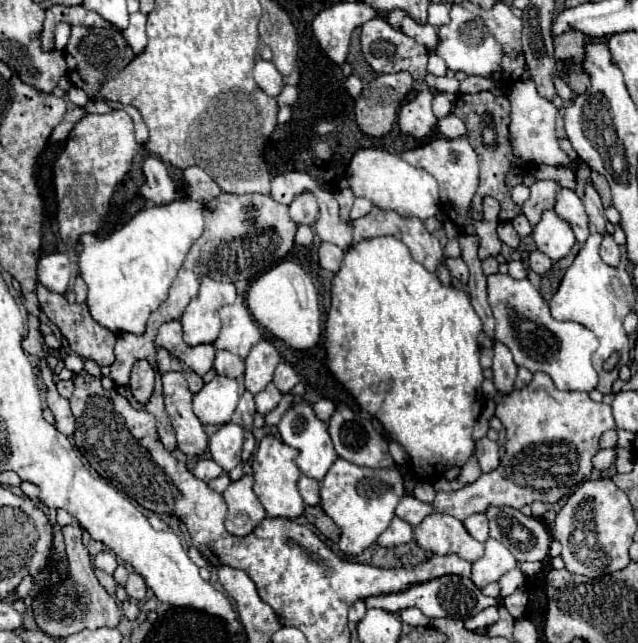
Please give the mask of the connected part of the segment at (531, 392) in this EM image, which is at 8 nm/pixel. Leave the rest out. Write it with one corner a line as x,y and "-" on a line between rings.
534,373
534,379
528,387
520,391
510,391
510,395
504,395
502,401
496,405
496,417
502,421
506,429
506,449
504,457
498,465
498,469
490,473
482,473
482,477
452,493
438,491
434,499
434,507
440,513
448,513
460,521
464,521
468,515
484,513
486,507
514,507
522,509
524,505
530,505
534,501
542,503
556,503
564,495
570,495
574,487
578,487
584,479
592,473
592,457
600,451
598,439
604,431
614,429
614,417
612,407
606,403
594,403
588,393
578,391
558,391
546,373

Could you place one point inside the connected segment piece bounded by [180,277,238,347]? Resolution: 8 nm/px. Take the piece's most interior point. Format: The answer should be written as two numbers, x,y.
201,323

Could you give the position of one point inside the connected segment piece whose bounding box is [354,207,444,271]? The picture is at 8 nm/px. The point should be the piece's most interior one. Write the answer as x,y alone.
425,248

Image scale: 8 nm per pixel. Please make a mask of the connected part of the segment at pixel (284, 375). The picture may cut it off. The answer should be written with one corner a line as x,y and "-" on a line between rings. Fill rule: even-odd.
280,363
274,371
274,385
282,391
282,393
288,393
294,385
300,383
300,377
298,373
288,365
288,363

